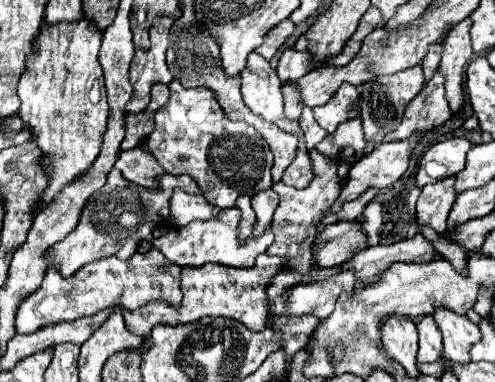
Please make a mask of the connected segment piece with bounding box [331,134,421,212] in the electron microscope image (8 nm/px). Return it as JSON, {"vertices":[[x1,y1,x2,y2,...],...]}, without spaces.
{"vertices":[[415,134,409,140,381,144,381,148,377,146,371,154,361,158,351,170,349,188,345,188,339,194,337,202,331,206,331,212,339,212,347,200,359,198,371,186,375,188,393,186,405,174,411,154,419,144,419,140,421,140,421,134]]}

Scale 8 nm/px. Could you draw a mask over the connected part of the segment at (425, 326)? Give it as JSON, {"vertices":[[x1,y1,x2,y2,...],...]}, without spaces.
{"vertices":[[423,316,417,324,419,330,419,352,417,352,417,362,435,362,441,354,441,332,435,326,431,316]]}

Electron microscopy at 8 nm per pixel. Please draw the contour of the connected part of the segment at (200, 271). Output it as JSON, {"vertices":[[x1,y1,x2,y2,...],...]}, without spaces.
{"vertices":[[261,254,255,264,251,268,231,268,231,266,223,266,223,264,205,264,201,268,183,268,181,270,181,292,183,292,183,302,179,310,173,310,169,304,165,302,151,302,149,306,143,306,135,312,127,312,125,314,125,322,129,326,131,332,139,334,139,336,147,336,157,324,187,324,187,322,197,322,205,316,223,316,223,318,233,318,237,322,243,322,247,328,251,330,263,330,267,326,267,300,265,300,265,288,269,286,271,278,277,274,277,270,281,270,281,266,285,264,285,258,277,258,277,256,267,256]]}

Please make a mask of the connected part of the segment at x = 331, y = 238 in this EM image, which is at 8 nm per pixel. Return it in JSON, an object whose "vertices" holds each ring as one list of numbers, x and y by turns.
{"vertices":[[341,220,337,224,325,226,325,230,317,234,315,250,319,250,319,254,313,256,313,266,341,266,363,248,367,248,367,236,361,230,359,222]]}

